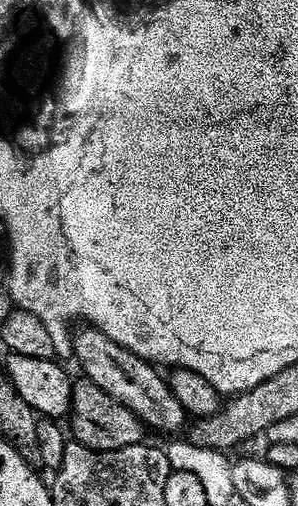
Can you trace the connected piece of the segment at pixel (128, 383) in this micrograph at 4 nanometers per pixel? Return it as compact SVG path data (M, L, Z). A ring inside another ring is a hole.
M82 327L79 333L77 330L72 337L72 357L86 372L83 373L85 380L96 383L96 387L100 387L100 391L104 391L113 401L128 407L128 411L141 418L143 426L150 428L151 425L158 433L178 433L182 428L187 428L188 415L184 407L180 407L176 395L172 395L169 380L161 377L158 374L161 372L151 362L108 339L104 331L93 327Z

